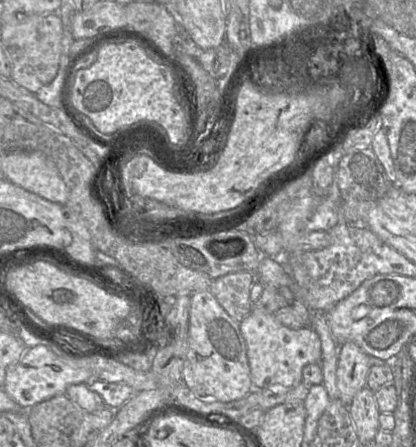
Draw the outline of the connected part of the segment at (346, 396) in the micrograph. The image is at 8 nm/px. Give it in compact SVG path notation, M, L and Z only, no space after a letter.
M345 342L338 347L336 385L339 399L348 407L355 394L366 387L371 367L370 356L353 342Z

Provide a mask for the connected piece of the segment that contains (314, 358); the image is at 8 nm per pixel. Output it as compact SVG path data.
M250 312L239 323L239 328L246 343L254 389L263 390L275 384L294 386L302 381L302 370L307 364L320 362L321 342L310 326L292 330L282 325L274 314Z

